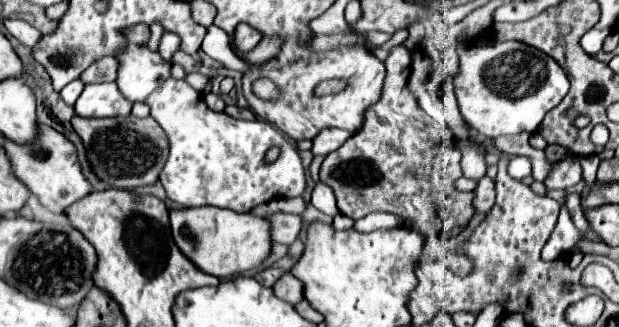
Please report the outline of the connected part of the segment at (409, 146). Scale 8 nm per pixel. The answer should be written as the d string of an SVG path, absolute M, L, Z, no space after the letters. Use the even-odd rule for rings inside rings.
M404 46L392 48L384 66L386 78L380 102L366 112L364 126L352 134L342 148L324 158L320 182L334 190L338 210L354 220L368 212L400 214L404 220L410 220L422 236L468 224L474 214L474 194L460 192L452 184L446 184L446 192L440 192L430 184L432 160L444 138L436 136L434 128L426 128L434 122L430 122L432 118L418 106L416 98L406 88L410 76L410 50ZM438 206L446 208L444 220L436 216Z

